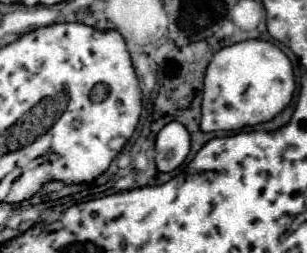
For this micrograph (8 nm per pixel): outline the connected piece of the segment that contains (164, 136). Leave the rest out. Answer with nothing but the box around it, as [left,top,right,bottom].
[157,121,191,172]

